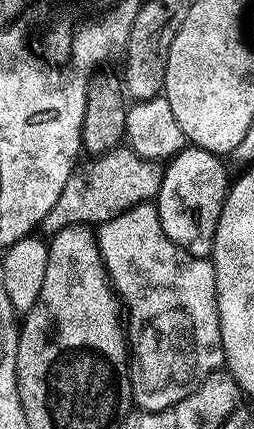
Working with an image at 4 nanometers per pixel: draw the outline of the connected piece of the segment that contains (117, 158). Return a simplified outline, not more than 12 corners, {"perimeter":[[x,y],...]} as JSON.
{"perimeter":[[127,147],[77,168],[44,217],[96,227],[160,192],[164,169]]}

